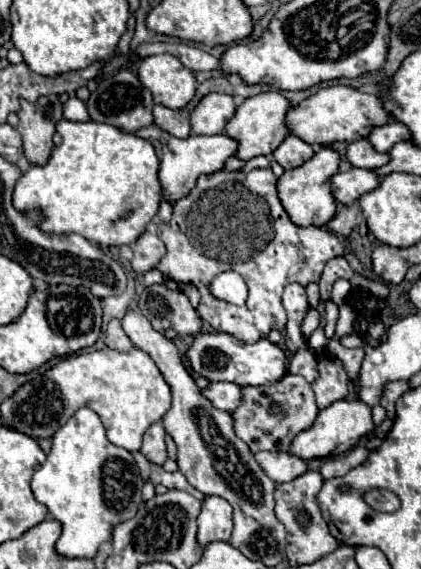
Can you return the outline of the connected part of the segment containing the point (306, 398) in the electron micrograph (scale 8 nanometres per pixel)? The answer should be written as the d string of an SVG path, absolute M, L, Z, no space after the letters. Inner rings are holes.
M285 374L281 380L277 380L273 384L245 386L243 402L245 404L239 406L231 416L235 420L237 436L251 448L253 454L257 454L259 450L289 452L293 438L299 432L307 430L319 414L319 408L315 404L315 396L313 396L309 382L303 376L293 376L293 374ZM257 388L271 388L271 390L257 390ZM289 388L293 388L293 390L289 390Z

